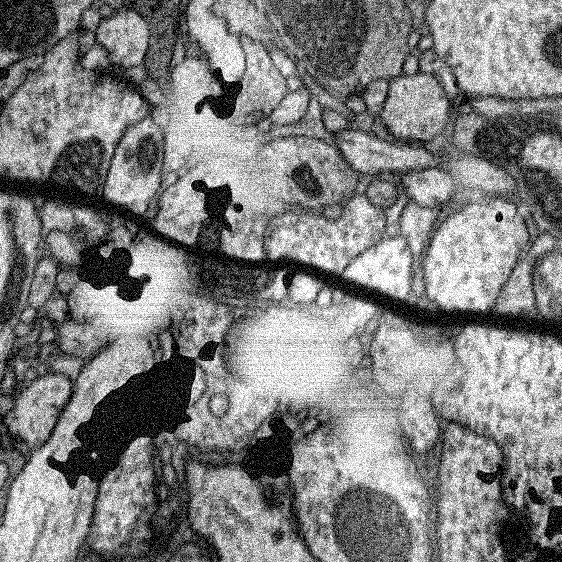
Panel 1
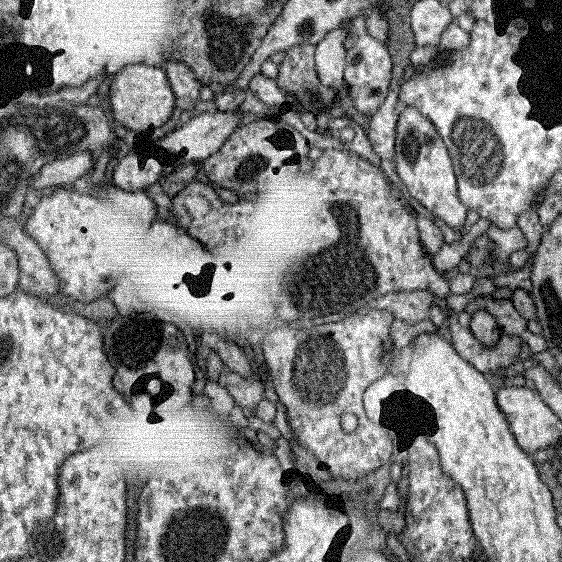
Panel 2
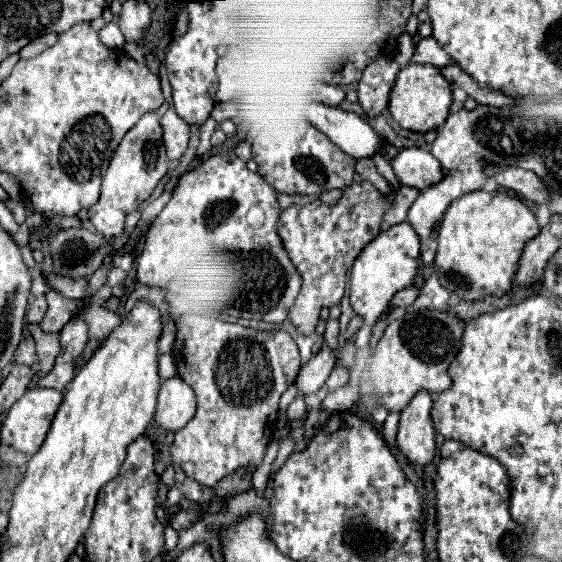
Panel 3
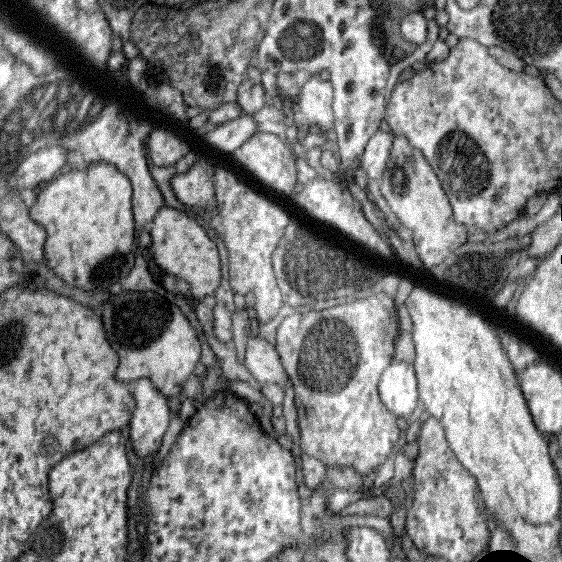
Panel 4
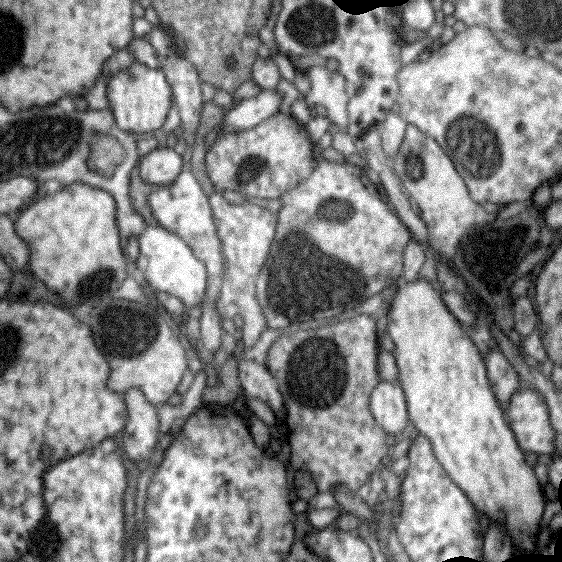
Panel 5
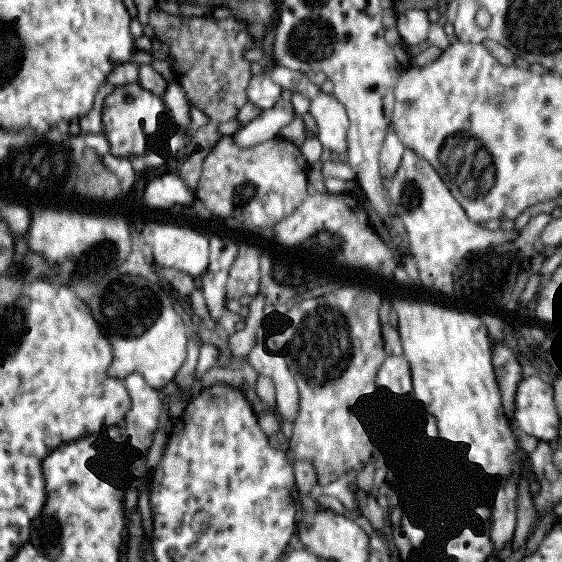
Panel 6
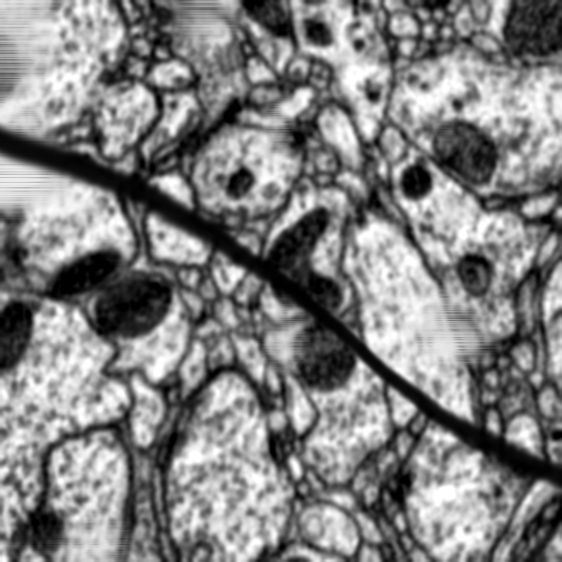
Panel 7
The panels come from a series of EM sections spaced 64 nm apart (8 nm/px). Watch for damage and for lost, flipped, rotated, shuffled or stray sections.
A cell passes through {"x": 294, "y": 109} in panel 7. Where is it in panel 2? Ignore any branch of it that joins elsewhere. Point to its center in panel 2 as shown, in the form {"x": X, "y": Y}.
{"x": 205, "y": 134}

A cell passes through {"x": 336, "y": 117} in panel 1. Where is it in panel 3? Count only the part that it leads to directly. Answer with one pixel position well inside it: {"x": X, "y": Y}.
{"x": 332, "y": 96}

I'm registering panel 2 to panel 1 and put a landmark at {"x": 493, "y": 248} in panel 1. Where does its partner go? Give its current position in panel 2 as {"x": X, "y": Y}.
{"x": 64, "y": 234}

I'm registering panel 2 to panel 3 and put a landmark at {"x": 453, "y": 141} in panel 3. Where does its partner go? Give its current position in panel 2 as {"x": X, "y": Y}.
{"x": 108, "y": 141}

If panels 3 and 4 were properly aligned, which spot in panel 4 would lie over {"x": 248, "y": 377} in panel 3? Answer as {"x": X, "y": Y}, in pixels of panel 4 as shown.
{"x": 324, "y": 360}

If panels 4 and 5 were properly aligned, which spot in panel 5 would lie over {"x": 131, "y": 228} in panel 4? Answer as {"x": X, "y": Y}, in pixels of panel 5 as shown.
{"x": 120, "y": 244}

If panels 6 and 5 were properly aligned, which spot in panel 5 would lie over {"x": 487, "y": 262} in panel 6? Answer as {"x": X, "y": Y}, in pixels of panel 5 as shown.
{"x": 492, "y": 238}

